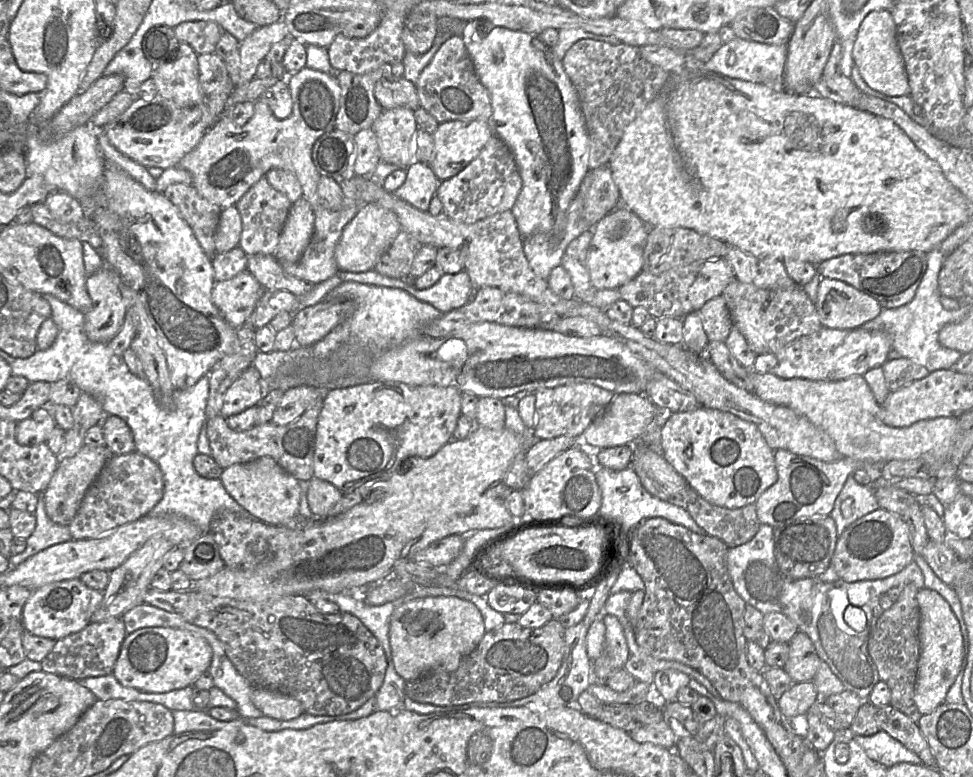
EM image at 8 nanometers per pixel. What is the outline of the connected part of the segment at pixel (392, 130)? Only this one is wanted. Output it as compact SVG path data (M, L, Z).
M384 109L370 129L377 137L381 162L402 168L416 163L414 140L419 128L412 110Z

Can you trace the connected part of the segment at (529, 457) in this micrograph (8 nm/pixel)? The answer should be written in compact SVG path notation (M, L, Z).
M567 436L536 440L524 452L527 466L534 474L557 455L574 446L578 441L578 439Z

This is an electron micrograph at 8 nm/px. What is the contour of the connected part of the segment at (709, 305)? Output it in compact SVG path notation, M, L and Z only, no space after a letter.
M719 296L709 300L697 313L708 341L725 342L734 325L724 298Z

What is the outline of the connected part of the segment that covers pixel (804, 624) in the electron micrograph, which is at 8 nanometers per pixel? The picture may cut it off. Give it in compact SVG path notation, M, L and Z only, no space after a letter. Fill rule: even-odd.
M761 524L756 535L747 543L729 548L726 555L726 565L737 594L761 613L781 613L794 622L798 632L805 633L812 641L817 655L825 662L834 675L841 681L845 690L856 693L867 700L873 687L880 681L878 670L871 659L867 642L871 629L884 610L880 606L880 597L894 587L904 587L913 584L917 589L924 588L924 576L915 561L895 575L878 580L846 582L838 579L825 583L817 578L792 579L780 570L774 553L773 527Z

